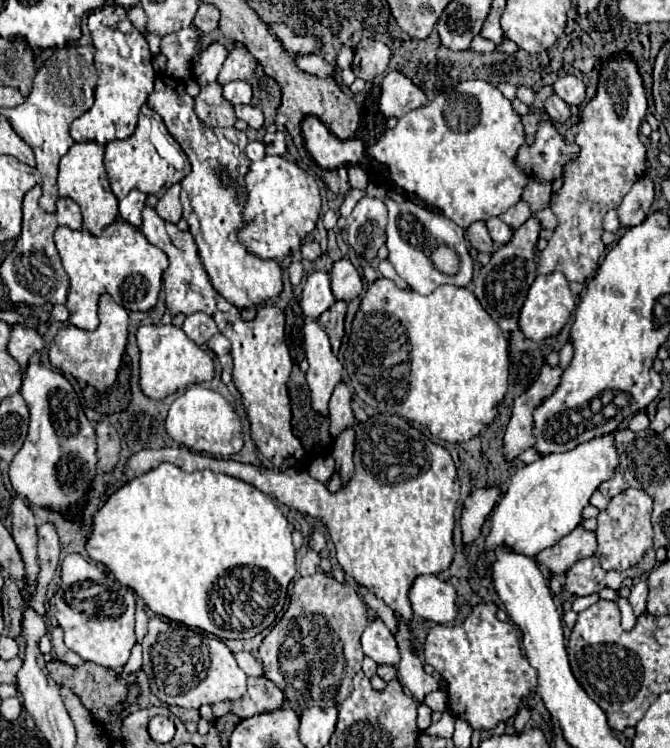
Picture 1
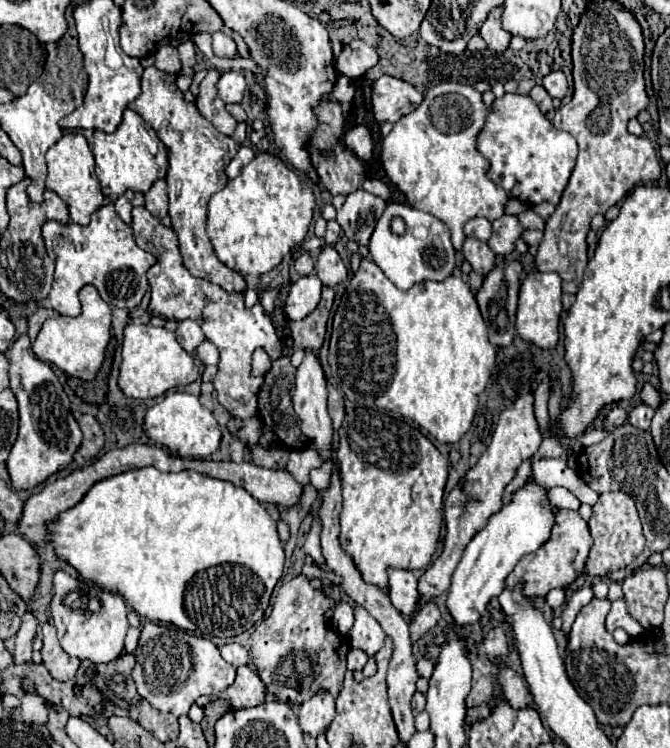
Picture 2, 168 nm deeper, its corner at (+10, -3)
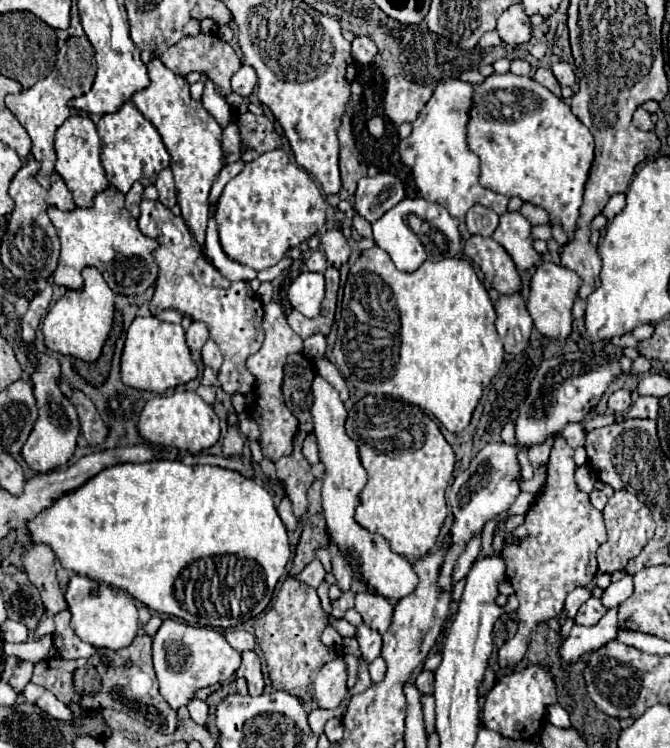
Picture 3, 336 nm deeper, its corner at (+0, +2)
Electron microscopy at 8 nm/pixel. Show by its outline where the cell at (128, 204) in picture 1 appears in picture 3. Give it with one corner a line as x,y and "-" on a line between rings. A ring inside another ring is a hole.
136,182
130,190
128,190
128,194
126,194
126,210
134,216
134,218
138,218
140,216
140,202
142,202
142,190
144,190
144,186
140,184
140,182

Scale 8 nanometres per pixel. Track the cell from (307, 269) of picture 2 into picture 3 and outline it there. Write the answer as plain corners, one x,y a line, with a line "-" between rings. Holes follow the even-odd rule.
314,250
310,254
310,258
306,260
306,268
310,272
324,272
328,268
328,260
326,260
326,254
322,250

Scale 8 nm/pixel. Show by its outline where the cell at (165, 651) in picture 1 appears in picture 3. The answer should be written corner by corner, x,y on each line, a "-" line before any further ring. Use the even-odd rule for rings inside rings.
166,618
154,636
154,670
160,682
160,694
174,710
186,706
192,692
228,680
238,666
240,652
236,652
214,628
188,626
174,618

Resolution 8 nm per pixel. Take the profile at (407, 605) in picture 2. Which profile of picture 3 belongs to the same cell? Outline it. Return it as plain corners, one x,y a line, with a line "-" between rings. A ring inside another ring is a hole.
316,376
312,384
314,392
314,404
312,404
312,418
314,418
314,434
318,438
318,448
320,448
320,460
326,466
326,478
322,486
322,508
324,508
324,518
326,518
326,532
330,540
338,546
342,556
352,556
354,564
358,566
358,572
362,578
368,582
368,586
376,592
382,594
390,600
400,600
408,596
416,584
416,572
412,570
412,564
400,556
394,554
384,538
380,534
372,534
370,530
364,530
356,520
354,512
356,506
360,504
360,492
366,486
366,470
358,458
358,446
352,442
352,438
344,430
344,420
346,420
346,408
338,396
338,392
322,378

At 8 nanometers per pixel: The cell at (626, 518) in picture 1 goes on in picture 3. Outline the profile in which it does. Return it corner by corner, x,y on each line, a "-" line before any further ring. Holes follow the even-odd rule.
626,490
614,492
614,496
608,500
604,508
604,522
608,530
608,540
598,548
598,570
604,574
612,574
616,570
624,570
630,558
638,556
640,550
646,546
646,542
654,536
654,520
652,512
646,504
642,504
634,494

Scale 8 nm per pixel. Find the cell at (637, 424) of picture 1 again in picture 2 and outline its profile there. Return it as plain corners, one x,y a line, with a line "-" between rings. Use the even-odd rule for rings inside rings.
612,407
612,411
608,413
608,423
610,425
614,425
614,427
620,427
620,425
624,425
626,423
626,419
628,419
628,413
622,409
622,407

